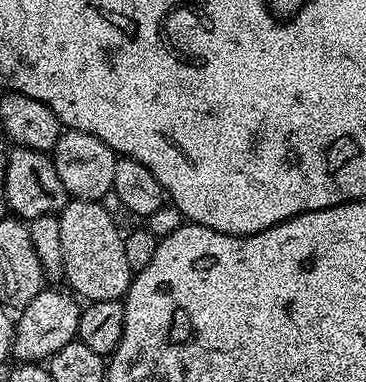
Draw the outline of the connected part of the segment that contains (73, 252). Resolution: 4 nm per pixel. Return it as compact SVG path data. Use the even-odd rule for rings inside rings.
M68 200L67 206L57 214L61 223L61 255L63 256L63 277L68 281L70 288L84 302L117 301L126 298L127 289L131 285L133 276L129 262L125 260L124 234L119 233L111 213L105 204L99 201Z

